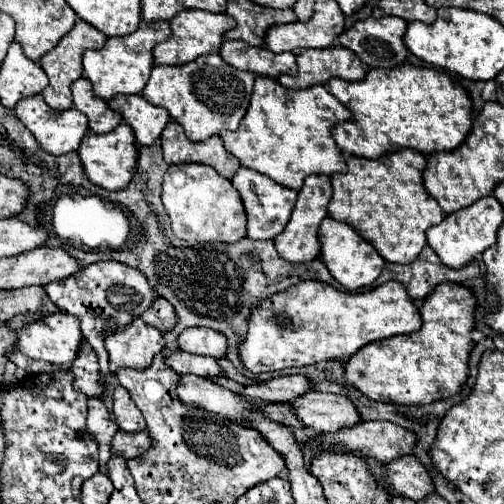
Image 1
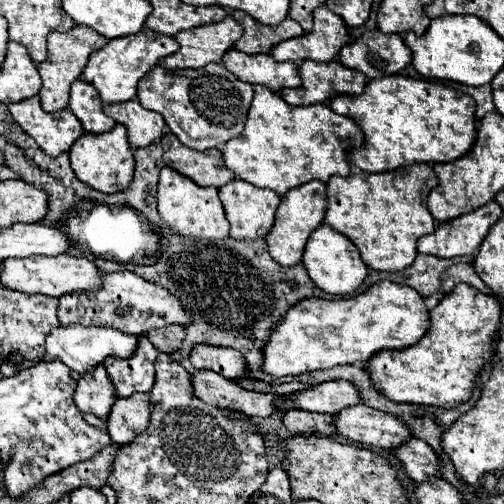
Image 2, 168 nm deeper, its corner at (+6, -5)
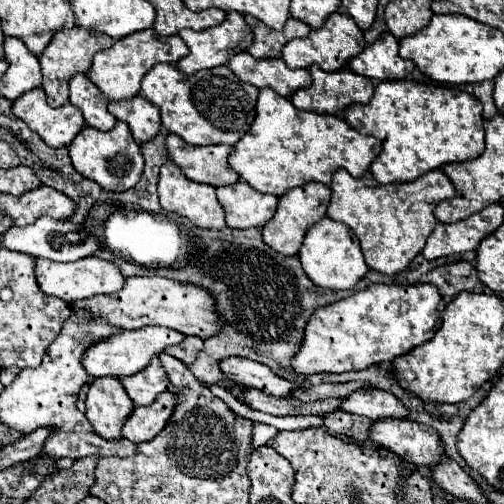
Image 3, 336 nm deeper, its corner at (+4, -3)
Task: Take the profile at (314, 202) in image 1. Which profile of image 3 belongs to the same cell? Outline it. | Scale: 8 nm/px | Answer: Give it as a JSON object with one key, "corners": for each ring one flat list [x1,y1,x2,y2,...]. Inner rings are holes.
{"corners":[[308,182,304,186,298,186,298,188,292,188,290,192,286,192,284,196,280,196,280,202,278,202,278,210,276,214,270,218,270,222,262,228,262,236,264,236,264,242,272,248,272,250,278,250,280,254,286,254,286,256,296,256,298,250,300,250,300,244,308,232,308,228,316,222,322,220,322,216,326,216,326,208,330,204,330,198,332,198,332,190,326,186,326,184,314,184,314,182]]}

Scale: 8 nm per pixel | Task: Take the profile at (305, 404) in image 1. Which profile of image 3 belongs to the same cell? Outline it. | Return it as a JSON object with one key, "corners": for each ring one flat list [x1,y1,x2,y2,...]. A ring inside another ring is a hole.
{"corners":[[382,418,374,422,368,430,368,438,376,446,420,466,434,466,434,462,444,456,438,432,426,424,406,418]]}

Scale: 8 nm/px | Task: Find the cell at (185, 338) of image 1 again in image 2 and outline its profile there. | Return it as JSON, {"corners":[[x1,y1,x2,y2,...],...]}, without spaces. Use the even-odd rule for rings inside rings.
{"corners":[[196,346,190,352,190,360,200,370,214,370,228,380,250,378,250,370,244,362,244,356,228,348,204,348]]}

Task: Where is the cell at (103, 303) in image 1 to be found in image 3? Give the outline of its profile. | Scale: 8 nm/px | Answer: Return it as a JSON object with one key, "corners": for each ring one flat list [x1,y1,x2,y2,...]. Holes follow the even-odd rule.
{"corners":[[132,276,132,278,126,278,124,288,118,290,116,294,112,296,100,294,94,298,78,300,78,302,72,302,70,308,72,312,84,312,88,318,100,318,106,324,124,328,124,330,136,330,144,326,166,326,182,334,192,334,200,338,214,336,220,330,220,320,214,312,214,298,198,286,180,284,168,278]]}

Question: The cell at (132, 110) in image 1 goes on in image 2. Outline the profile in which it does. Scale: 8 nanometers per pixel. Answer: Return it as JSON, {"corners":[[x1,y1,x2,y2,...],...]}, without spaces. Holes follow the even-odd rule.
{"corners":[[138,100,104,104,104,112,128,128,128,140,132,148,148,146,160,140,166,124,158,112,146,110]]}

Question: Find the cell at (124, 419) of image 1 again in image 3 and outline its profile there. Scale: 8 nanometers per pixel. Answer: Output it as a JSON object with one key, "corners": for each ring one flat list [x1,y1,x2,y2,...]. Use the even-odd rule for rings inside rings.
{"corners":[[162,392,154,404,136,406,136,410,126,418,122,426,122,436,130,442,146,442,152,440,168,422,174,410,176,398,172,392]]}

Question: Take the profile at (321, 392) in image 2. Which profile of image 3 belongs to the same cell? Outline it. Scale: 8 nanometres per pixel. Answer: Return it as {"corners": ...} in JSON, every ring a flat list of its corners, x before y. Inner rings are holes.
{"corners":[[360,388,346,398,342,398,340,410,366,416,370,420,378,418,406,418,408,410,404,404,390,392,378,388]]}

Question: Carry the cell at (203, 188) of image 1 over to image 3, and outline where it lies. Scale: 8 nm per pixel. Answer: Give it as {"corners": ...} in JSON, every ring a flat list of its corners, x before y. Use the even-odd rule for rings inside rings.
{"corners":[[166,162,160,168,160,182,158,182,158,196,160,196,160,206,168,212,174,212,178,216,188,218,194,226,198,228,208,228,208,230,222,230,226,226,226,214,216,198,216,188,210,184,198,184,188,180,180,168,174,162]]}

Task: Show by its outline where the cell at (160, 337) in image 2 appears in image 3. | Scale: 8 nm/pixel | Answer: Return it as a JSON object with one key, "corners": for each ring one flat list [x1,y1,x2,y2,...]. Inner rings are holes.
{"corners":[[184,336,182,344,178,344,178,346,168,346,164,352,190,366,190,364,194,362,198,350,202,350,202,340,200,340,200,338,194,338,194,336]]}

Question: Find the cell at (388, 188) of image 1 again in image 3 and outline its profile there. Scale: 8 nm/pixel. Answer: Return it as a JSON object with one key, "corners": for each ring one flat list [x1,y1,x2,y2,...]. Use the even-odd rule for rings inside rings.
{"corners":[[338,170,330,188,332,200,328,206,328,216,352,228,360,240,366,264,382,274,398,274,408,268,436,226,436,204,454,198,456,194,452,182,442,170,432,170,414,182,400,184,378,184,370,174,364,174,364,178,354,178,346,170]]}

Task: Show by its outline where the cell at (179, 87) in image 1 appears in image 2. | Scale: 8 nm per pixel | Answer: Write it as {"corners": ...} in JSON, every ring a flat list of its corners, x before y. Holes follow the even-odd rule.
{"corners":[[208,64,200,70,164,70,154,66,138,82,138,100,144,108,164,116,172,134,192,150,222,148,244,130,246,114,252,102,252,86,238,80,224,64]]}

